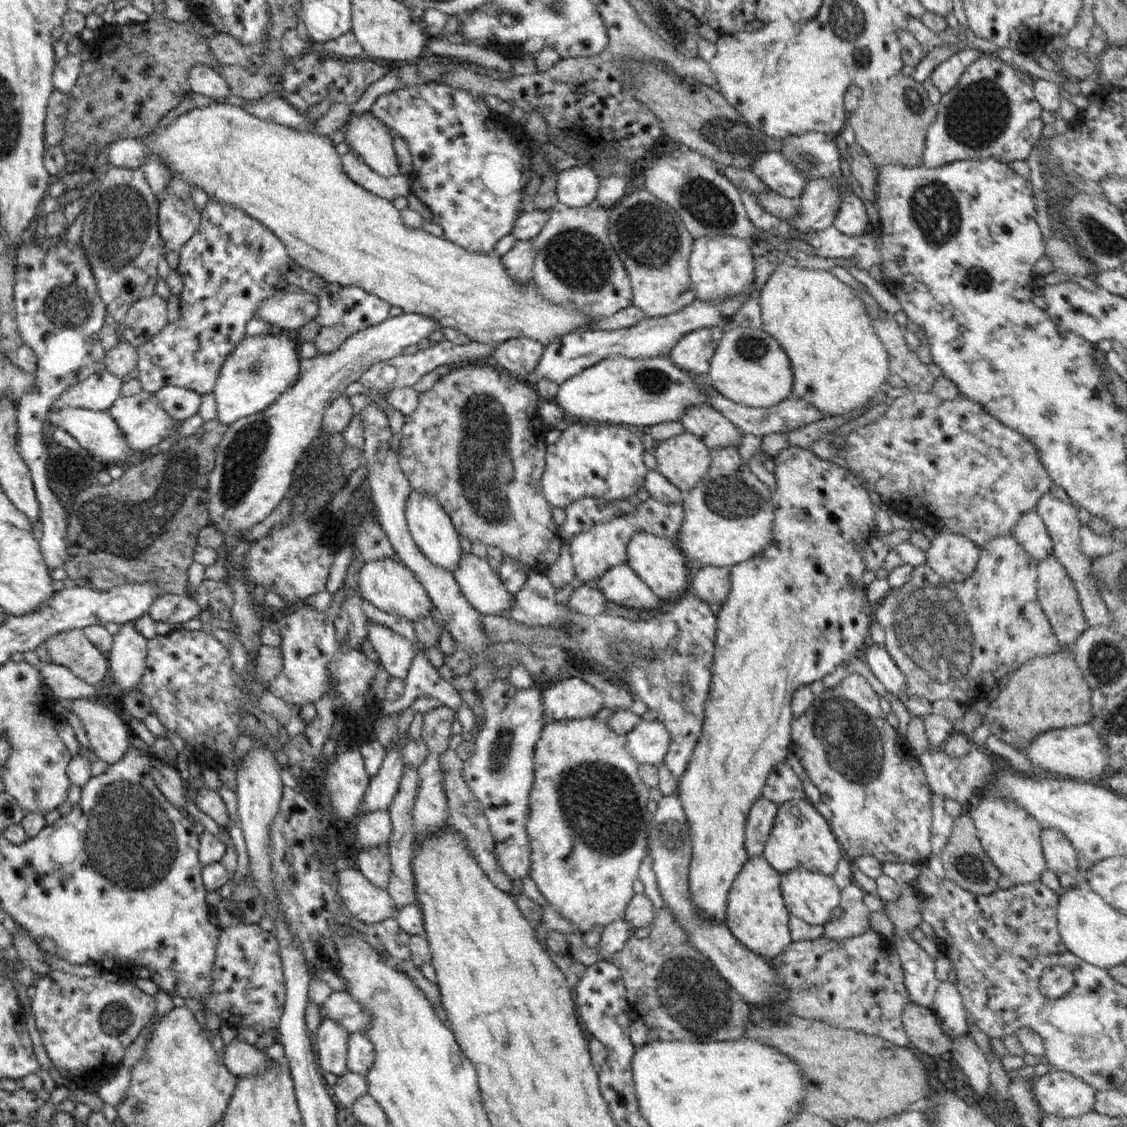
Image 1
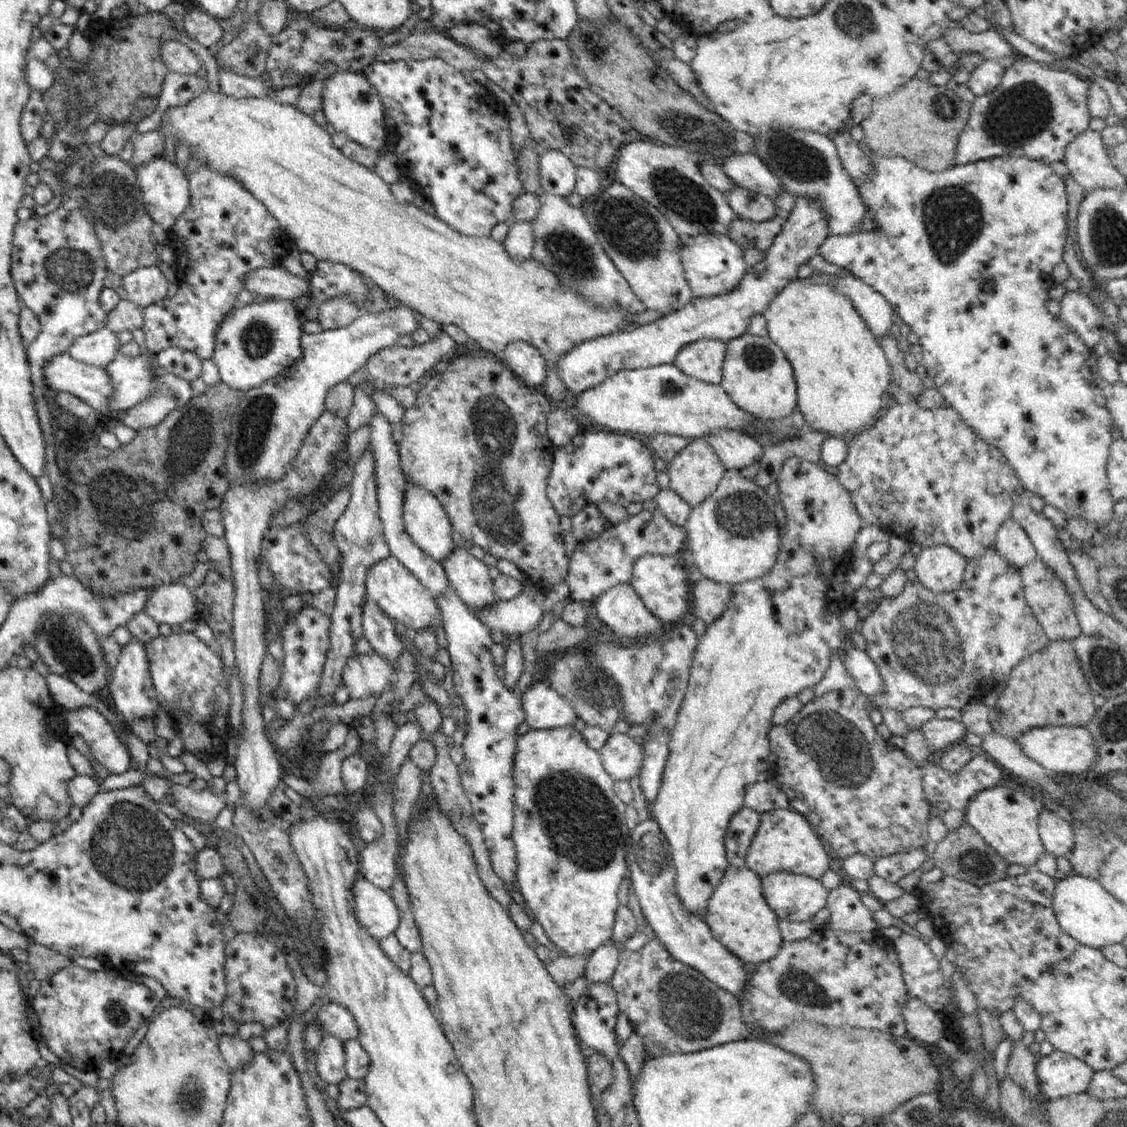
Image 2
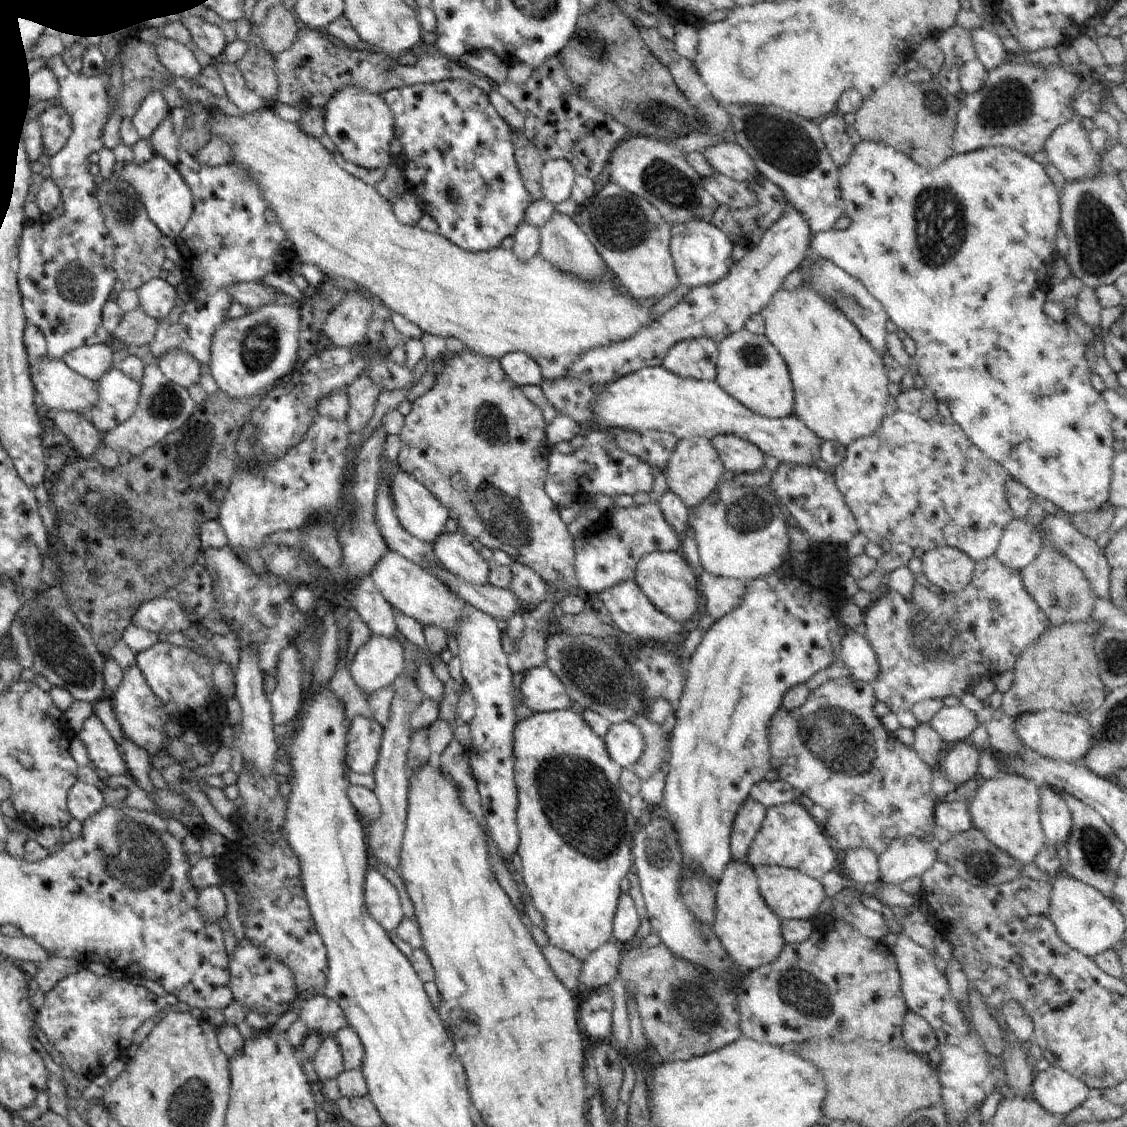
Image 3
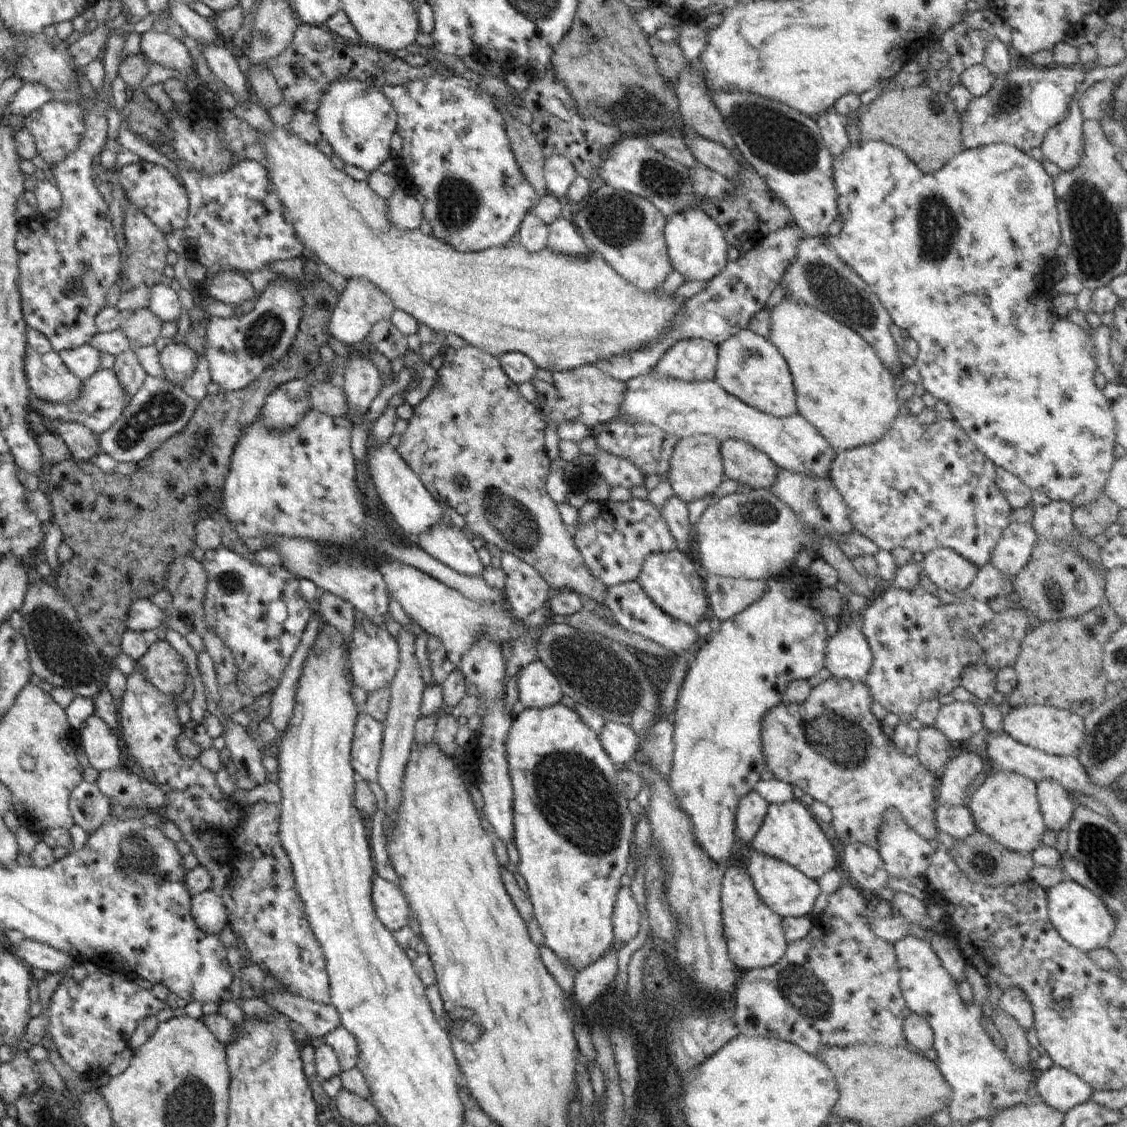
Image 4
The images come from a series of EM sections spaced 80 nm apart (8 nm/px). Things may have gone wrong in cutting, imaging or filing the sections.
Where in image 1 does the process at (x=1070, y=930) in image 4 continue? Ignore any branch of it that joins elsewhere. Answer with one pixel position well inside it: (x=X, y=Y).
(x=1094, y=931)

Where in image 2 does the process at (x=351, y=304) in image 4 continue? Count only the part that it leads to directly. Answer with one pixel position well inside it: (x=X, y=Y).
(x=335, y=314)

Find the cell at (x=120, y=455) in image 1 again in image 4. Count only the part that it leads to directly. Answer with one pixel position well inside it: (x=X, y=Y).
(x=49, y=380)

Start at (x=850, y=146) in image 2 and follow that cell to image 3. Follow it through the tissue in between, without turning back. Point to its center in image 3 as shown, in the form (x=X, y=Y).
(x=838, y=144)

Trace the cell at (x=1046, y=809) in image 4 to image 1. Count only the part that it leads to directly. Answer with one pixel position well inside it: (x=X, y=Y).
(x=1060, y=856)

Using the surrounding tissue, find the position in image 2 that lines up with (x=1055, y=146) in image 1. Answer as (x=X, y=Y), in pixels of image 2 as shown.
(x=1095, y=148)

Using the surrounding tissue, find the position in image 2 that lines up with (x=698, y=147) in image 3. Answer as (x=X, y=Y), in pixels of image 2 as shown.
(x=704, y=155)

